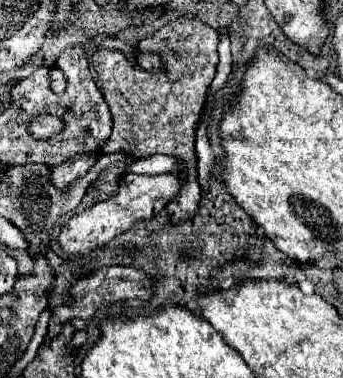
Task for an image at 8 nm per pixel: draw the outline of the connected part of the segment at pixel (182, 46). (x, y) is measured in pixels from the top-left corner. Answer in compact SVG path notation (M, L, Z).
M180 18L166 24L156 36L150 36L140 42L138 48L146 52L160 54L166 70L160 74L150 74L140 70L134 58L116 52L116 50L98 50L94 54L94 68L102 80L104 100L110 106L114 116L114 132L112 138L104 144L104 154L118 152L122 148L134 152L138 158L148 158L152 154L170 154L180 162L180 170L186 172L186 184L182 184L180 194L166 206L170 216L176 222L190 220L198 212L198 204L202 198L200 184L196 180L196 152L194 152L194 132L206 102L206 92L216 74L218 64L218 34L214 28L190 20Z

